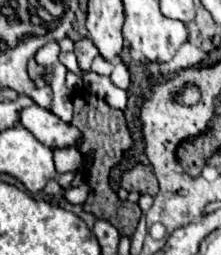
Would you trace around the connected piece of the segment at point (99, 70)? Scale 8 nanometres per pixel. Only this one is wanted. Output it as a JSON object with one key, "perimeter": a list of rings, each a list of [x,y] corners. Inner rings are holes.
{"perimeter":[[[96,56],[96,58],[92,60],[92,66],[90,66],[90,68],[92,68],[92,72],[96,72],[96,74],[108,76],[108,74],[112,72],[112,68],[114,68],[114,66],[112,66],[108,60],[104,60],[102,56]]]}

